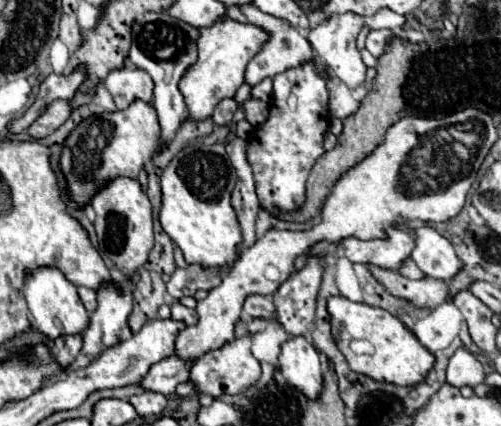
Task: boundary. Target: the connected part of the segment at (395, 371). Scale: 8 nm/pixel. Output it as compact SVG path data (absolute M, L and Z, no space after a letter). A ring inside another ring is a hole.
M343 296L327 298L327 312L331 316L331 332L337 348L349 362L353 372L365 374L379 382L399 386L417 384L433 368L435 356L409 332L409 328L383 308L351 302Z

